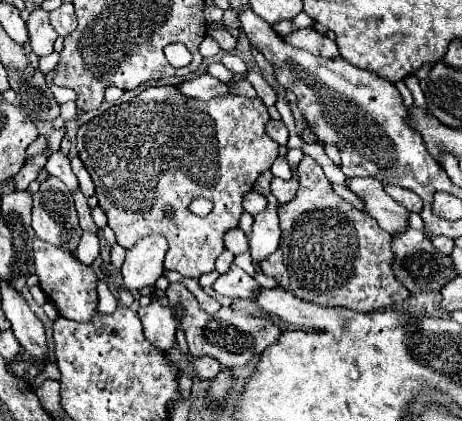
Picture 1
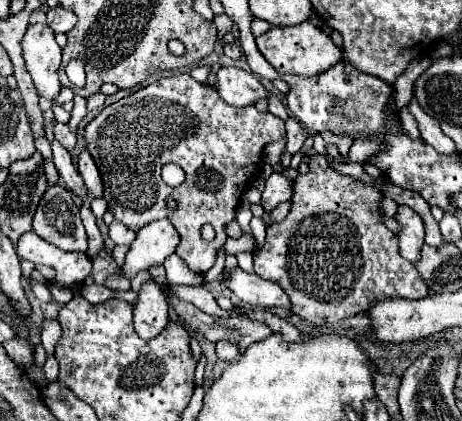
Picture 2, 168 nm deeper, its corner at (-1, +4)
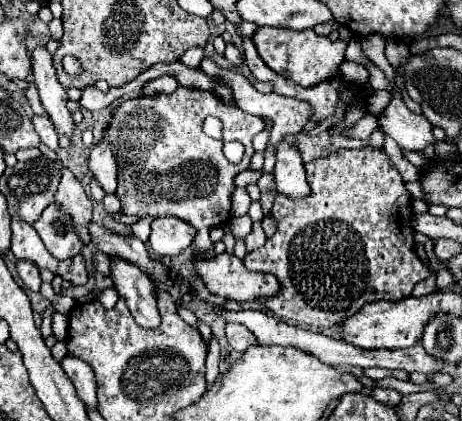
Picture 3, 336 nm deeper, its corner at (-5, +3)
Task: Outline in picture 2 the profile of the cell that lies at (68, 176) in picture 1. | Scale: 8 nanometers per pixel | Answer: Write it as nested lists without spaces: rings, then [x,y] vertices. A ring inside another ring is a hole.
[[[56,124],[54,126],[54,136],[56,136],[56,140],[66,148],[66,150],[72,150],[74,148],[74,144],[76,144],[76,132],[68,126],[68,124]]]

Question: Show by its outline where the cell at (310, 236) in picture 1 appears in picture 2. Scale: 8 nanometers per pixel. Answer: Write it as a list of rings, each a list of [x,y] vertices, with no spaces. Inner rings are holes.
[[[312,154],[310,156],[310,162],[308,162],[308,172],[306,174],[300,174],[296,180],[294,180],[294,196],[292,196],[292,206],[290,206],[290,212],[286,216],[284,222],[280,224],[272,224],[268,228],[268,234],[266,234],[266,242],[262,248],[258,248],[254,252],[254,272],[260,276],[260,278],[268,278],[268,280],[274,280],[282,286],[282,290],[288,294],[290,298],[290,310],[304,318],[306,322],[314,324],[314,326],[322,326],[322,324],[334,324],[342,318],[348,318],[348,316],[354,316],[358,312],[366,312],[368,306],[372,306],[374,302],[378,302],[380,298],[386,298],[386,296],[400,296],[400,298],[424,298],[428,296],[428,284],[420,278],[420,272],[414,268],[412,262],[404,260],[398,252],[398,236],[392,234],[384,222],[382,222],[382,212],[380,212],[380,206],[382,206],[382,188],[376,186],[376,184],[368,184],[368,182],[362,182],[362,180],[356,180],[352,176],[344,176],[340,174],[338,170],[334,170],[334,166],[330,164],[328,156],[326,154]]]

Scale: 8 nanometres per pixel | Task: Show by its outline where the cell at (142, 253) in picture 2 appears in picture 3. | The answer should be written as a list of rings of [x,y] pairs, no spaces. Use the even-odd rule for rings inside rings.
[[[158,217],[152,221],[152,233],[148,245],[156,257],[172,257],[188,249],[194,235],[196,235],[194,227],[190,227],[182,219]]]

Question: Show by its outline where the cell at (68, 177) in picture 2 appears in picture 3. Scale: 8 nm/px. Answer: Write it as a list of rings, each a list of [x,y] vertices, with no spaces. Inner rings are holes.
[[[36,115],[32,117],[32,123],[34,123],[34,129],[40,135],[42,143],[46,143],[52,151],[58,151],[60,145],[58,145],[58,135],[56,135],[54,123],[48,117],[36,117]]]

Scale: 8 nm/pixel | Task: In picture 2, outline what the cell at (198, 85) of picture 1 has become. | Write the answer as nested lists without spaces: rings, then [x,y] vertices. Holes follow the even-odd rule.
[[[236,66],[218,70],[216,90],[220,98],[230,106],[250,106],[260,98],[268,98],[268,90],[260,84],[260,80]]]

